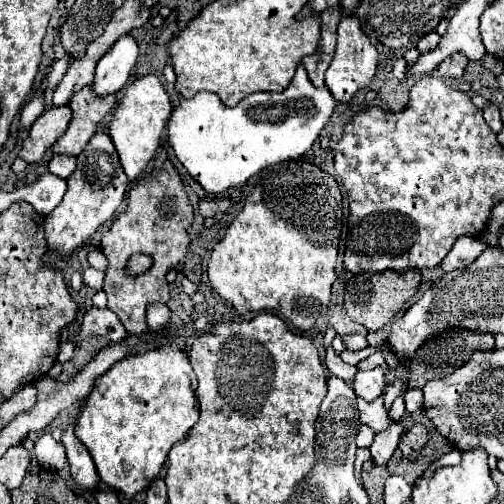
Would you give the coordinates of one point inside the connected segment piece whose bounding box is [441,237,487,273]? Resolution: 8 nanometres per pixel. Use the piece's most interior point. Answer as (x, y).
(465, 250)

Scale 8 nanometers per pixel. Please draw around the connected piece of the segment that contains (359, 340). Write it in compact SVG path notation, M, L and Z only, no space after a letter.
M347 335L347 337L343 337L343 343L345 343L345 347L349 349L349 351L357 351L357 349L365 349L369 343L367 343L367 339L363 337L363 335Z

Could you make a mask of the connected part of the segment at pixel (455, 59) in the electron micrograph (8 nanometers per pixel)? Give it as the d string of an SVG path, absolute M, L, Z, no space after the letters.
M453 55L453 57L447 57L439 67L439 75L445 77L445 79L459 79L465 71L465 65L467 65L467 57L465 55Z

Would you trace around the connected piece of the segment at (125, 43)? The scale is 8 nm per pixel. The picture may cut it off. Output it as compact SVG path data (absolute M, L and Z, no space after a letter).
M133 33L121 35L113 43L111 51L107 51L107 55L103 55L97 63L97 71L93 79L95 93L107 95L125 87L137 57L139 57L139 49L137 49L135 35Z

